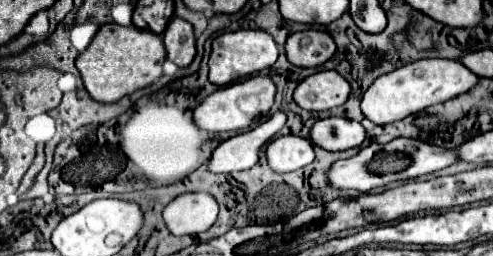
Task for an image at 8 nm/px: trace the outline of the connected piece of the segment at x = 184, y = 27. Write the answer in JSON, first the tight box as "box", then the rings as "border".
{"box":[164,17,196,67],"border":[[[172,17],[164,31],[166,59],[174,61],[178,67],[188,67],[196,55],[196,39],[192,25],[180,17]]]}

